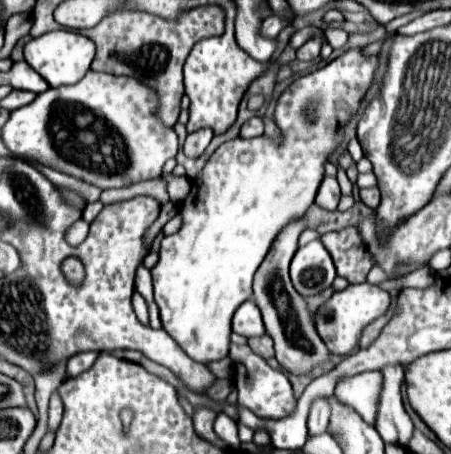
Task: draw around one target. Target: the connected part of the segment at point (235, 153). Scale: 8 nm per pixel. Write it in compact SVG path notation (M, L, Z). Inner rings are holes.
M348 49L326 67L298 77L290 83L276 105L276 119L282 139L272 141L264 137L232 139L222 143L206 161L200 175L192 181L192 189L184 201L176 205L182 225L174 235L166 235L160 243L160 259L152 267L154 301L160 309L164 331L182 347L182 351L198 361L220 361L228 355L230 323L234 311L250 299L252 277L266 253L270 251L278 233L296 219L302 219L306 209L314 203L316 191L324 179L324 165L342 143L344 127L360 107L378 69L376 55L364 55L362 49Z

